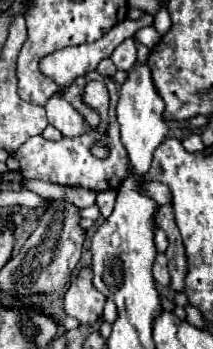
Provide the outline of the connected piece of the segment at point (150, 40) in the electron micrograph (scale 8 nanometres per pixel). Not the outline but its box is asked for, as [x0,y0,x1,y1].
[136,26,160,48]

